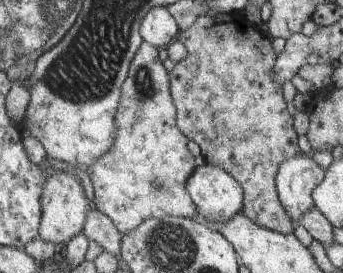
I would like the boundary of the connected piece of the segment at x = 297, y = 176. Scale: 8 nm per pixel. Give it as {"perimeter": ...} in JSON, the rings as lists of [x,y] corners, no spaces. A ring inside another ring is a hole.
{"perimeter":[[[304,154],[282,164],[277,174],[277,191],[296,225],[307,212],[316,208],[313,194],[325,182],[326,173]]]}

